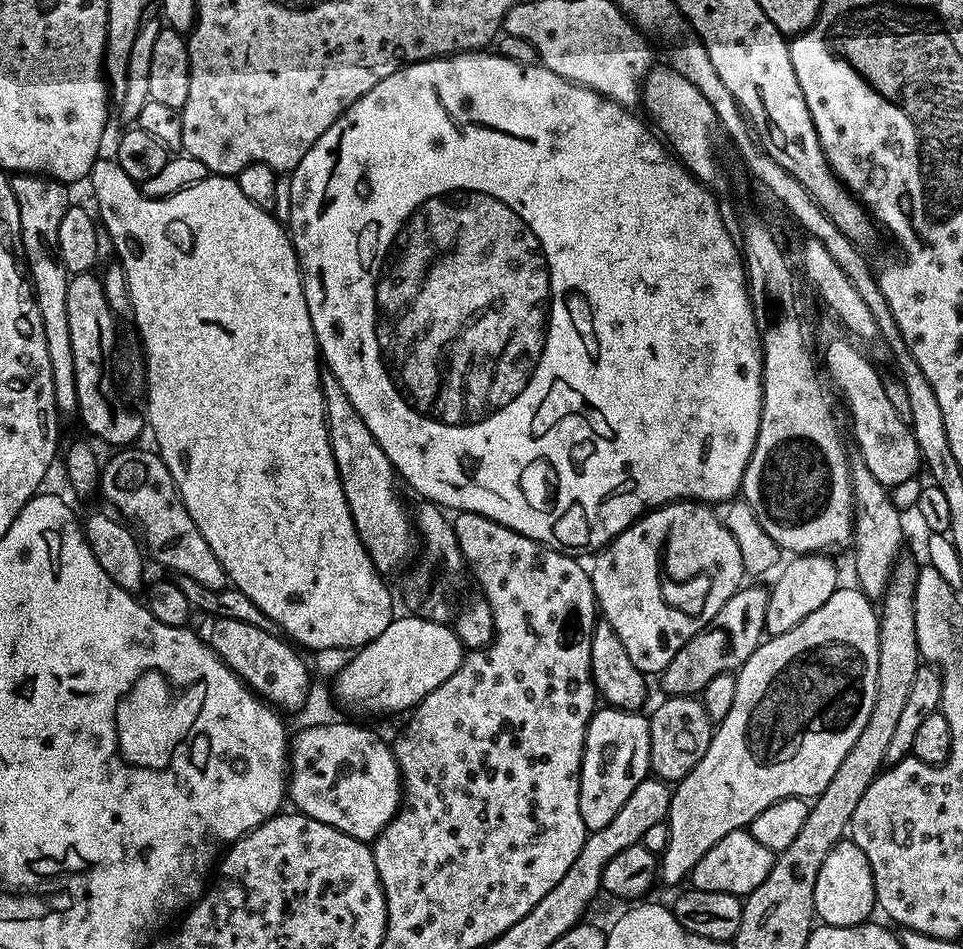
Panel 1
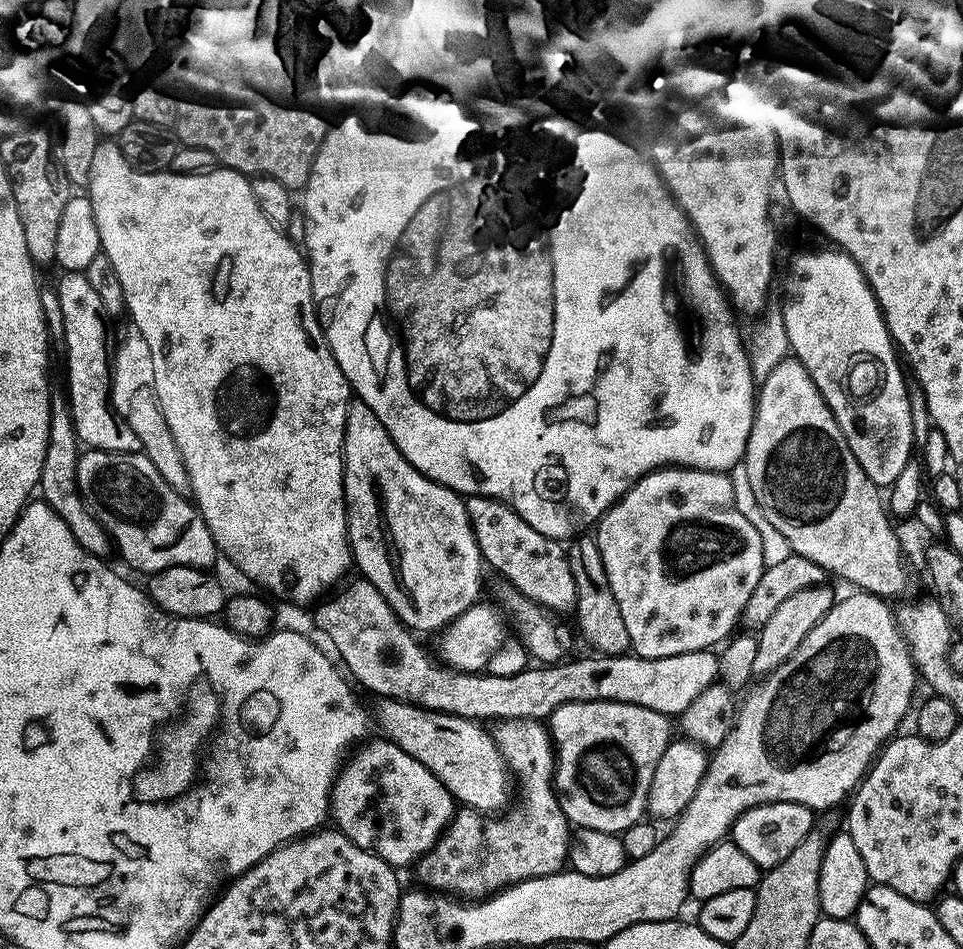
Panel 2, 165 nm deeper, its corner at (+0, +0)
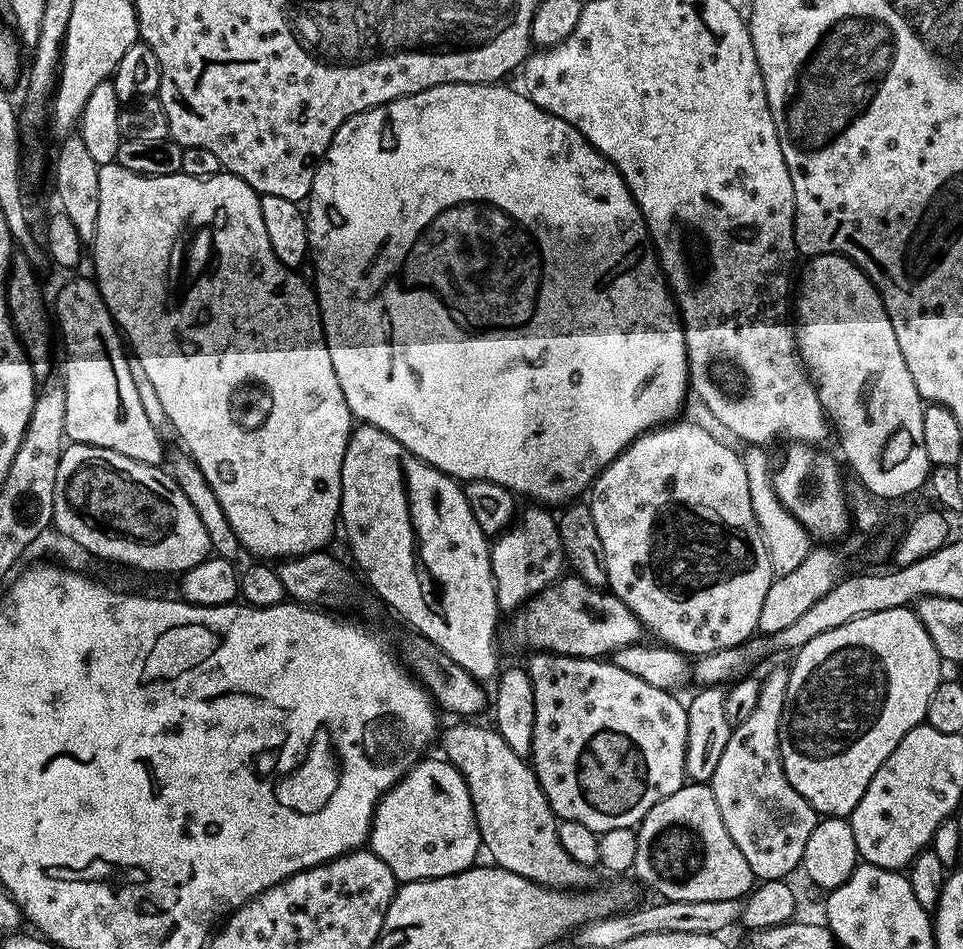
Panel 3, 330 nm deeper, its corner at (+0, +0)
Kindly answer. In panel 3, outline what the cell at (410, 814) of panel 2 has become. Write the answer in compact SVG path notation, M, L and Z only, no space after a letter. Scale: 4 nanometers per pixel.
M421 758L412 765L403 778L389 792L381 796L372 815L370 851L390 866L397 881L433 880L458 874L477 863L476 855L481 855L480 831L474 818L474 806L470 802L470 790L460 771L449 760Z

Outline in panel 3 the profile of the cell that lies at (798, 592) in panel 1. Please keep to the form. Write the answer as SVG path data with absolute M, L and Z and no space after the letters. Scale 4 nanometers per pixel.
M776 668L768 677L760 680L758 703L746 722L735 725L730 734L730 742L726 742L726 750L722 750L722 758L714 770L710 787L714 794L714 802L718 802L718 814L722 814L722 822L726 822L726 831L734 838L734 846L742 850L742 858L750 862L750 870L757 881L783 880L791 877L791 872L801 867L806 842L816 825L818 814L790 786L780 761L780 723L786 702L786 686L788 685L788 668Z

